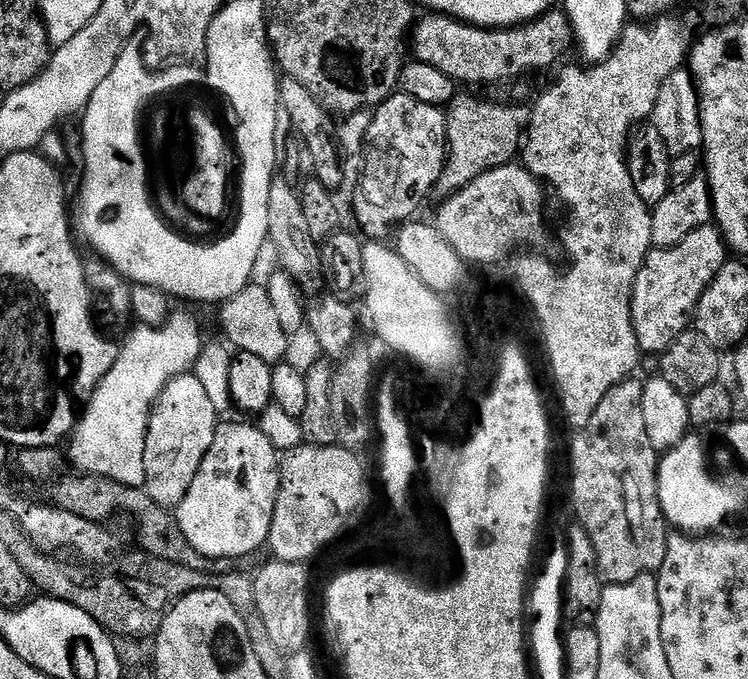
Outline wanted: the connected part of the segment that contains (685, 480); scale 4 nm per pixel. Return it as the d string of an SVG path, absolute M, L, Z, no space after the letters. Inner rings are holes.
M685 435L670 451L659 457L658 494L664 518L673 529L684 534L712 534L723 529L726 522L718 510L718 497L712 484L704 477L706 448L698 437Z

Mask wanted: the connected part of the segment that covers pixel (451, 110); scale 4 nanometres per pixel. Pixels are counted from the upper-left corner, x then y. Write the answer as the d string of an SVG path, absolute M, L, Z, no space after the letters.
M460 92L449 104L447 117L448 160L434 189L442 200L460 192L482 173L509 164L517 157L523 134L532 120L532 108L506 106Z

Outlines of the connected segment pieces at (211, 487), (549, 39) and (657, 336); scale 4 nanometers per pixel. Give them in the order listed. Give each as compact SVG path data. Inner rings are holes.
M224 424L216 429L216 437L210 450L204 456L202 466L196 475L194 496L200 499L204 512L175 513L176 521L180 524L182 534L209 560L214 558L245 558L251 552L263 549L268 543L270 522L274 518L274 506L280 489L280 461L278 449L270 442L263 427L252 424Z
M562 10L545 12L537 20L517 24L515 28L478 28L452 16L424 14L410 33L411 55L426 66L434 66L434 70L442 70L442 74L461 85L500 84L527 72L540 72L551 64L559 65L564 51L573 44L572 24Z
M712 222L696 228L684 241L678 242L672 248L653 247L648 257L644 259L642 270L638 270L638 278L634 282L632 291L632 321L641 353L662 354L683 332L689 331L702 294L710 286L710 282L716 277L718 270L726 263L729 256L730 249L724 243L724 235Z

